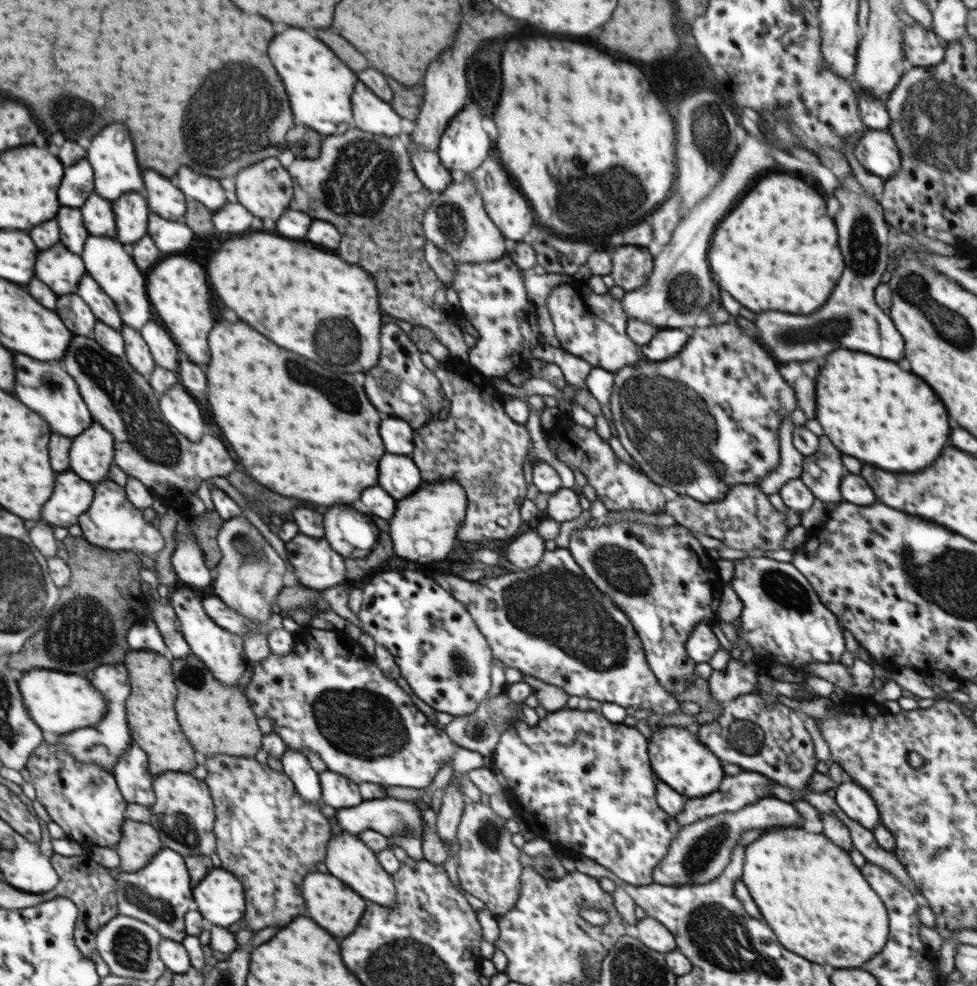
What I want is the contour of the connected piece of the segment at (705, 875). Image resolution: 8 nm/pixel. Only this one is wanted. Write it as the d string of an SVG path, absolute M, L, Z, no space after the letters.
M761 798L755 804L734 813L724 812L698 820L698 823L684 825L670 842L670 848L664 858L654 867L652 883L663 886L691 886L710 883L722 874L730 862L731 851L739 843L742 833L770 826L794 826L800 822L801 815L794 809L793 804L774 798Z

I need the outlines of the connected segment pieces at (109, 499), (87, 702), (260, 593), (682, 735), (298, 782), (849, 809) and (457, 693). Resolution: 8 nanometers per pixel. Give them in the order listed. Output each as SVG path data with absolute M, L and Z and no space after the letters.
M106 479L98 484L98 498L94 500L94 510L90 510L90 514L86 514L86 518L82 518L82 522L78 524L84 539L110 551L144 552L148 558L156 560L166 544L162 534L152 524L148 524L142 512L133 505L125 487L118 485L113 479Z
M32 669L26 671L18 680L22 702L30 718L42 728L42 732L58 732L66 735L76 729L89 727L102 721L109 712L109 703L102 692L82 675L66 674L62 671Z
M240 514L222 523L217 534L217 544L221 550L222 558L216 566L216 578L214 578L214 594L220 598L228 608L236 610L240 616L244 616L248 622L258 631L250 631L242 636L245 642L246 658L256 662L264 662L270 655L267 636L262 633L266 620L272 614L272 604L278 598L280 590L284 588L284 574L286 564L270 546L258 529L250 521Z
M680 726L662 727L649 739L651 770L660 781L687 798L700 798L718 790L720 780L726 776L723 762L699 740L694 730Z
M288 749L280 760L285 776L290 778L300 798L308 802L307 804L321 801L322 790L319 774L311 768L307 756Z
M844 782L837 787L834 798L838 807L850 820L858 822L868 830L880 824L880 814L874 797L854 782Z
M409 569L375 574L364 586L362 594L361 609L357 615L363 632L390 651L400 669L400 676L406 679L414 694L437 712L463 719L474 714L492 688L490 672L494 658L481 629L465 606L436 584L425 571Z

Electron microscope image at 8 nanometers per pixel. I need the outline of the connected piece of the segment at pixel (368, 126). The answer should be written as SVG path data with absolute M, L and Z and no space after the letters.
M360 80L354 84L354 94L350 100L353 124L356 128L388 137L400 136L401 116Z

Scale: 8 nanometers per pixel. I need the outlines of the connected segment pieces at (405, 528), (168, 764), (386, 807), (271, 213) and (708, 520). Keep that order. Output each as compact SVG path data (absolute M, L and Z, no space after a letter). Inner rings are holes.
M454 480L434 482L434 484L422 484L416 492L396 503L396 512L389 521L390 539L394 548L394 555L398 558L418 562L423 567L429 562L440 562L445 560L453 550L453 545L458 542L458 527L462 525L466 517L466 505L468 498L466 490Z
M131 650L123 664L129 668L133 690L126 699L126 716L133 743L142 747L148 755L150 770L161 775L166 772L193 773L200 758L194 756L192 746L180 730L180 722L174 712L176 684L170 660L162 654L148 650ZM134 678L134 680L132 680Z
M386 797L362 801L358 806L350 809L338 809L334 821L340 825L342 831L350 832L357 836L366 829L372 829L387 838L394 839L394 844L403 848L410 858L422 860L422 831L424 831L424 820L420 815L420 810L408 801Z
M277 157L265 158L242 169L235 178L236 196L242 206L246 206L254 216L278 220L282 212L290 206L293 194L293 178L286 168L282 167Z
M756 484L732 485L726 495L720 500L700 502L693 496L684 495L682 500L666 502L664 512L672 516L677 524L687 528L693 533L702 533L720 540L726 547L741 551L748 551L749 556L762 557L762 551L782 550L781 545L787 536L788 524L786 524L786 513L775 509L768 500L768 494L764 494Z

